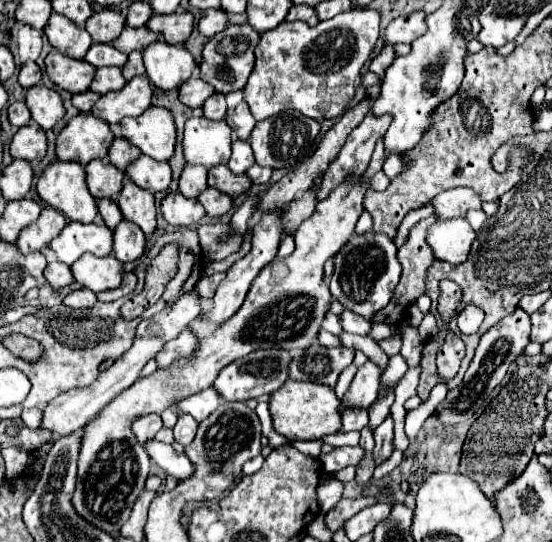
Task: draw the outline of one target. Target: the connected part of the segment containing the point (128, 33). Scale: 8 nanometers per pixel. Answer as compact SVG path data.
M124 27L122 35L112 43L118 51L122 53L132 53L132 51L144 51L150 43L154 41L162 41L162 33L154 33L150 31L148 27L138 27L138 29L132 29L132 27Z

